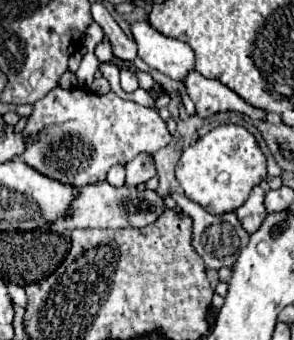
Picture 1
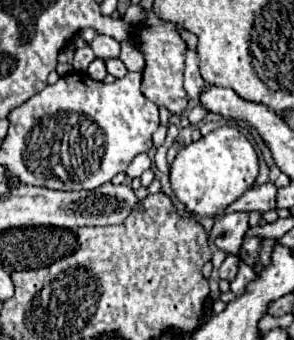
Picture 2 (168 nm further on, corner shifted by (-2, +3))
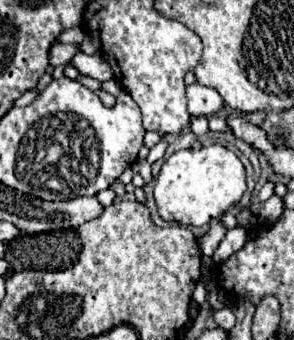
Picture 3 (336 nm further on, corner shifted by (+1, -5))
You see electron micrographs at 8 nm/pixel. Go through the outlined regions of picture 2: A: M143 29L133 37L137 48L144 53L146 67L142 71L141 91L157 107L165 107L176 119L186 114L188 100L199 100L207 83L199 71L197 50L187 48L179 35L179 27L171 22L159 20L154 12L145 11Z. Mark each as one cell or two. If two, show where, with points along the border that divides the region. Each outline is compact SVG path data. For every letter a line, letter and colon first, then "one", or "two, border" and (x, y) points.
A: two, border (187, 48), (184, 53), (182, 87), (189, 98)

